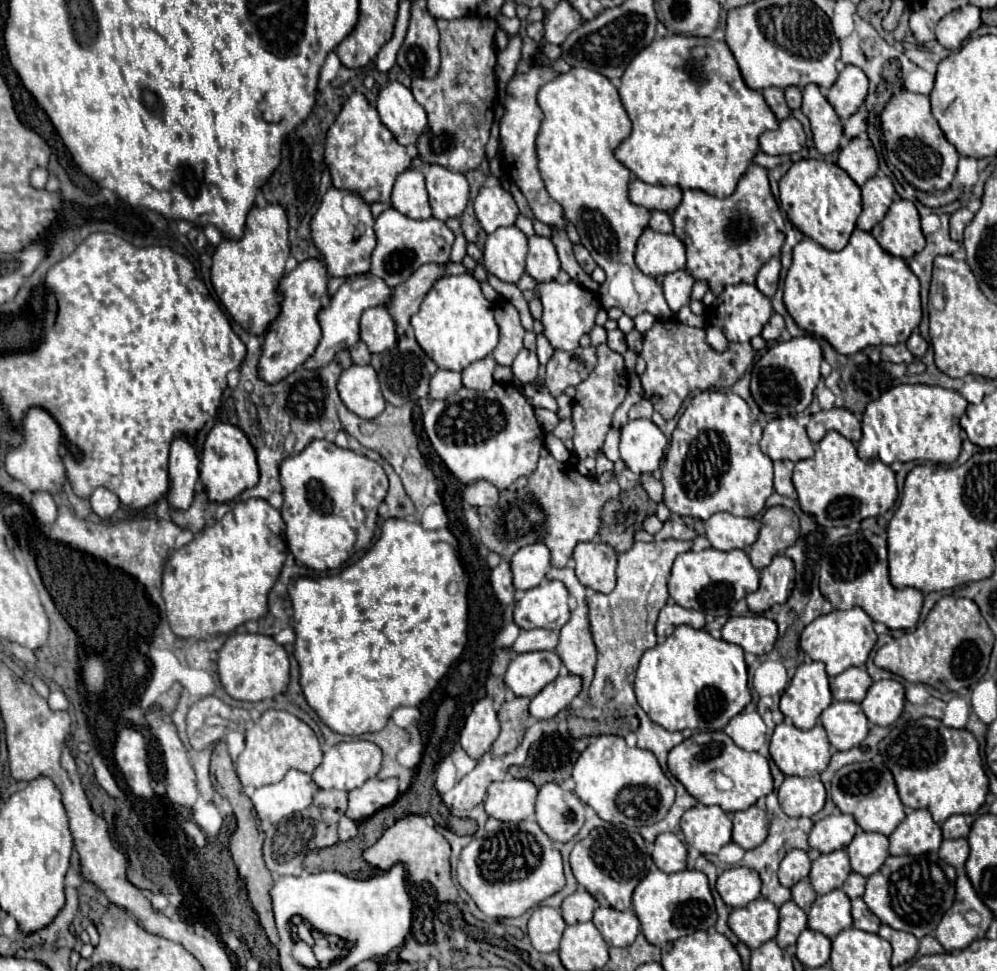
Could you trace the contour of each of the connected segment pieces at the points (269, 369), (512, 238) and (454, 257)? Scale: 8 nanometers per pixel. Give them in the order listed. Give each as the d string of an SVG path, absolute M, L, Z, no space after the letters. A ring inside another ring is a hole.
M307 258L279 282L279 288L285 298L277 320L271 324L269 332L263 338L263 352L259 360L259 376L265 382L279 382L297 366L301 366L317 348L321 340L321 324L317 322L317 314L323 308L321 298L327 294L327 280L329 274L325 262L321 258Z
M515 226L497 228L487 236L483 254L489 274L497 276L503 282L515 284L525 274L527 236Z
M461 233L456 236L452 246L450 261L455 263L462 263L464 256L466 255L467 241L464 235Z

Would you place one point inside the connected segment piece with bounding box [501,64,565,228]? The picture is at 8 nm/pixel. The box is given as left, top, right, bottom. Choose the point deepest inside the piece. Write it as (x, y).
(519, 127)

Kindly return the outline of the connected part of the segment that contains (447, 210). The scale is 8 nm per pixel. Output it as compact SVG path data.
M439 164L425 166L423 176L427 180L433 216L439 220L461 216L469 200L467 178L461 172L453 172Z

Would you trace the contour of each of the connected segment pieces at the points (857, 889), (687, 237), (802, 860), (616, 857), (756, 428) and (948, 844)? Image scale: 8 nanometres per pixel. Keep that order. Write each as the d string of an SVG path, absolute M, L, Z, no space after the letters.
M851 872L851 874L847 876L847 880L845 880L845 884L841 886L841 890L843 890L849 898L859 898L859 896L863 896L863 892L865 892L865 878L863 878L861 874L857 874L857 872Z
M759 164L749 166L745 176L737 184L737 190L727 198L713 198L703 190L683 190L683 202L673 212L673 224L673 234L687 246L687 272L695 280L707 280L713 294L721 294L721 290L729 284L755 284L759 268L773 256L779 256L786 230L786 220L783 220L777 200L769 190L767 170Z
M789 850L787 856L783 858L781 862L781 868L779 868L779 882L787 888L795 886L799 880L807 878L809 876L809 870L811 870L811 860L807 856L807 852L803 850Z
M603 826L589 832L589 836L575 844L571 852L571 870L581 886L601 904L615 910L629 910L635 886L647 876L653 860L647 852L645 840L637 832L627 832L615 826Z
M699 392L685 412L681 414L677 428L673 432L669 452L661 466L663 486L665 486L665 504L671 512L681 516L693 516L707 520L715 512L731 512L733 516L757 516L765 500L773 494L773 462L759 448L761 426L751 414L747 402L733 392Z
M965 838L957 840L943 840L939 848L939 856L949 862L953 868L963 868L969 858L969 844Z

